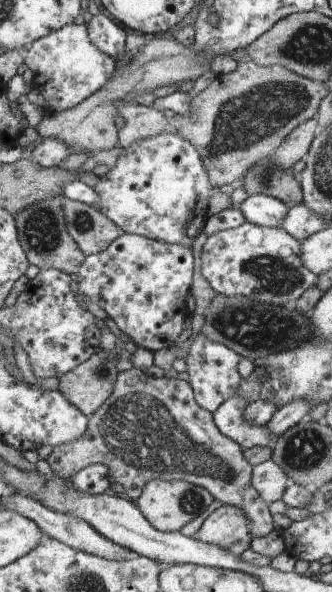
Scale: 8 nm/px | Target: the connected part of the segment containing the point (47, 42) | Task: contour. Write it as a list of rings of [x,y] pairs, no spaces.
[[[63,26],[46,37],[39,38],[23,53],[24,63],[33,73],[34,88],[41,88],[45,95],[47,113],[74,109],[91,97],[110,80],[114,70],[119,70],[119,58],[113,58],[105,51],[99,50],[91,38],[89,26]]]

